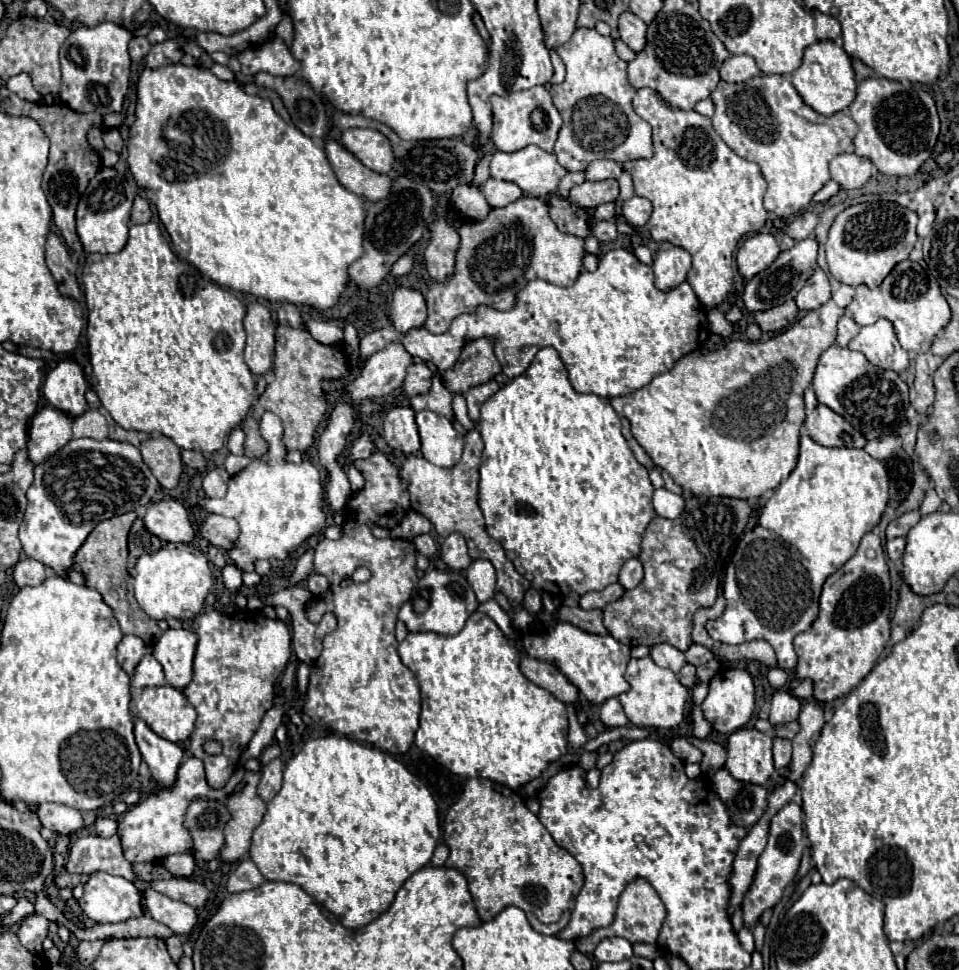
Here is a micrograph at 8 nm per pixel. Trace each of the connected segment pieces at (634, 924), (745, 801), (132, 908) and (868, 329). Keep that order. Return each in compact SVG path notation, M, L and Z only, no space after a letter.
M635 878L631 884L627 884L627 888L623 890L621 898L619 898L619 908L615 914L615 920L605 926L605 928L597 928L591 936L581 938L575 942L577 950L583 954L591 954L595 950L595 946L609 936L621 936L629 942L645 942L645 944L657 944L657 936L661 930L661 924L665 920L665 906L661 902L661 898L657 896L655 888L645 880L645 878Z
M725 768L717 770L711 782L713 792L723 800L731 820L737 826L751 828L765 814L767 790L763 786L739 782Z
M91 872L85 882L81 910L93 922L123 922L141 916L141 892L121 876Z
M877 320L875 324L863 326L861 332L849 342L849 350L865 354L871 364L897 374L905 372L909 366L909 354L901 348L889 320Z

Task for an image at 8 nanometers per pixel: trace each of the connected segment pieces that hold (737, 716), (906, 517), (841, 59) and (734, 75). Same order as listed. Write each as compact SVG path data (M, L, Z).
M727 668L727 670L721 670L719 674L715 674L709 682L709 694L701 704L705 720L713 726L713 730L717 730L721 734L731 734L731 732L739 730L741 726L745 726L753 714L753 708L755 708L753 680L745 670L739 670L739 668Z
M913 510L913 512L905 512L903 516L899 516L893 522L889 522L889 526L887 526L887 540L893 540L897 536L907 536L909 530L919 522L919 518L921 518L919 510Z
M821 40L805 48L803 64L791 74L791 82L805 100L805 104L809 104L823 116L831 116L839 110L845 110L855 100L857 82L851 68L851 58L841 46L837 46L831 40Z
M743 54L743 56L729 56L729 60L725 60L725 64L719 68L719 74L727 82L745 82L747 78L759 76L763 72L755 66L755 60L751 56Z

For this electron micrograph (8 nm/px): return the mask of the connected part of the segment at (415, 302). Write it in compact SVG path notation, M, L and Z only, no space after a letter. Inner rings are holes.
M397 288L393 292L393 304L391 304L391 322L395 330L411 330L415 326L423 326L427 320L427 308L425 298L421 300L419 290L409 288Z

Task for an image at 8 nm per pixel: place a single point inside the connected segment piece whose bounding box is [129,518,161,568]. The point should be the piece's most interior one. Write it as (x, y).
(141, 541)

